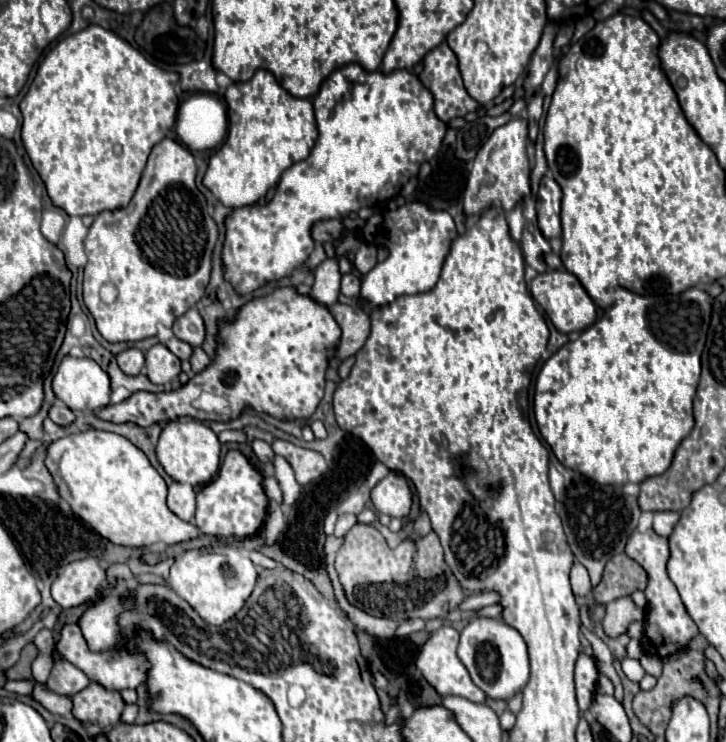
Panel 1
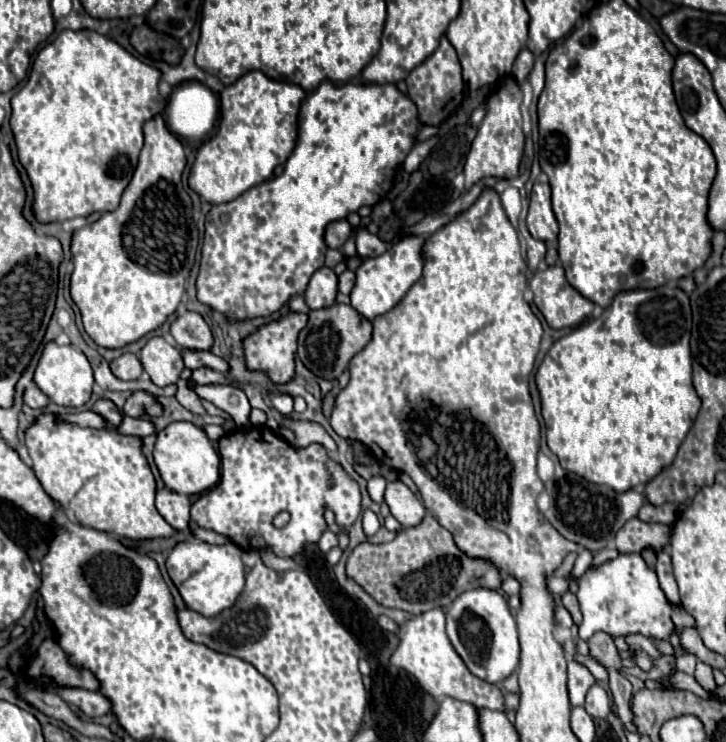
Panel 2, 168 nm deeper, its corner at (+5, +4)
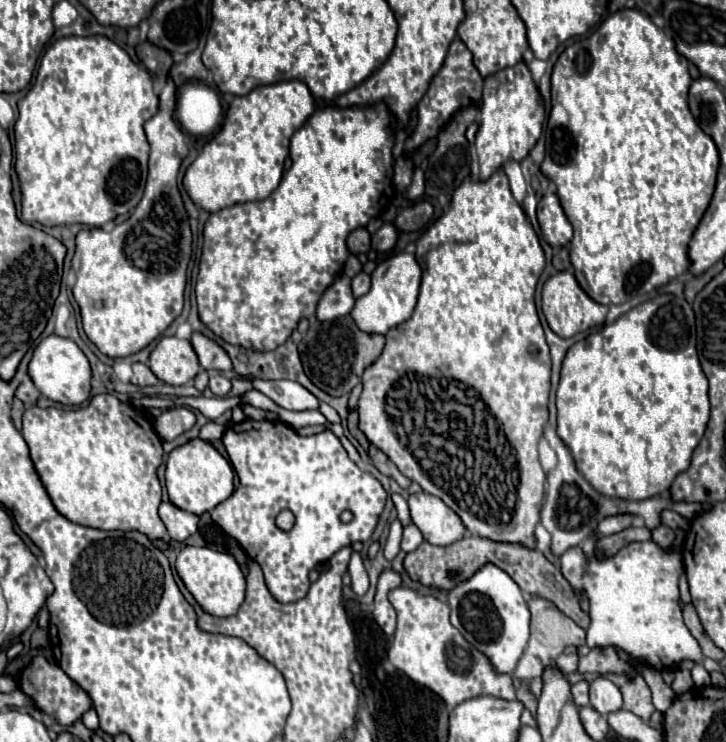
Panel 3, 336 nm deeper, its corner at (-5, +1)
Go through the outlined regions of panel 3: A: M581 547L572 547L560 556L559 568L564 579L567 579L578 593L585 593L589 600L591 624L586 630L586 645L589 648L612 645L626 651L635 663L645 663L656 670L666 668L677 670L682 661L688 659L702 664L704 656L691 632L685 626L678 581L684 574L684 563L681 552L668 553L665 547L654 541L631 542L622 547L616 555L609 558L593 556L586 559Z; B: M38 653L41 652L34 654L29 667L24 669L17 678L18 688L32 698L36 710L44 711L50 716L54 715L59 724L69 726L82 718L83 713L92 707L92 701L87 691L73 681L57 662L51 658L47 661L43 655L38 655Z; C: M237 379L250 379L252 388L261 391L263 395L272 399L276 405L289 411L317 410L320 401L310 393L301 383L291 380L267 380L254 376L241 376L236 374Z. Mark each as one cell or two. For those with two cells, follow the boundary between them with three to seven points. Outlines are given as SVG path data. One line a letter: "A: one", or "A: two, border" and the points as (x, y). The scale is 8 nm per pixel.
A: one
B: one
C: one

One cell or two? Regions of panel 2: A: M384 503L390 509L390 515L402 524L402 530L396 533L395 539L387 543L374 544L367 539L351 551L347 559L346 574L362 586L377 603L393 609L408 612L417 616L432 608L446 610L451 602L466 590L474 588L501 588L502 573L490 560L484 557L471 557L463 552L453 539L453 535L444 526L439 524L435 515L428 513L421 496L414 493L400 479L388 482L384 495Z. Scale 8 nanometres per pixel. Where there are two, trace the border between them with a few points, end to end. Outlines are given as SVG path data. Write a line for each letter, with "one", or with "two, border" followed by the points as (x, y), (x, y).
A: two, border (428, 513), (417, 525), (402, 527)

